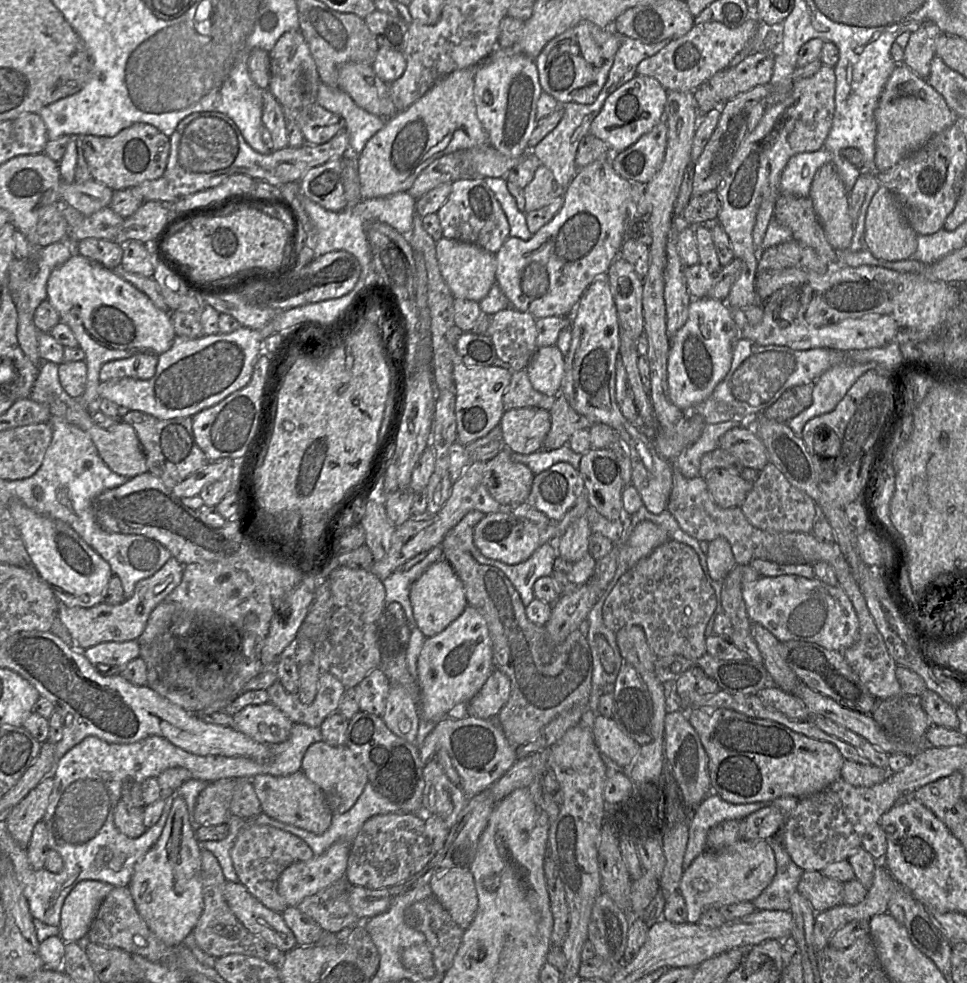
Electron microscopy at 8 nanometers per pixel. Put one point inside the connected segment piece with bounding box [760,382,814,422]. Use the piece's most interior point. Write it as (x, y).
(793, 401)

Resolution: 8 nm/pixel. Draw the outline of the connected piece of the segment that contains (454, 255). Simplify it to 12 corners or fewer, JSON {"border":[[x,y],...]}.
{"border":[[443,236],[442,277],[454,298],[480,302],[496,283],[495,254]]}

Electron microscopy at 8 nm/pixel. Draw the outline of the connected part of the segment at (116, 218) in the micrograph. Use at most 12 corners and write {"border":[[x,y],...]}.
{"border":[[110,206],[70,228],[74,242],[115,240],[124,219]]}

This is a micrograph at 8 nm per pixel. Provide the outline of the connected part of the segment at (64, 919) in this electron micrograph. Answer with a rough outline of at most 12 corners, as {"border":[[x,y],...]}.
{"border":[[83,880],[61,909],[60,937],[86,936],[97,911],[114,888]]}

